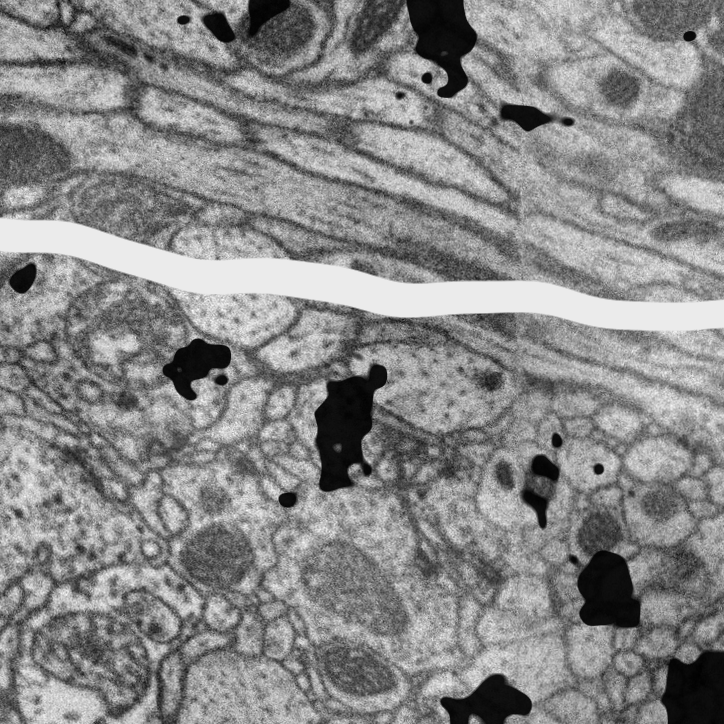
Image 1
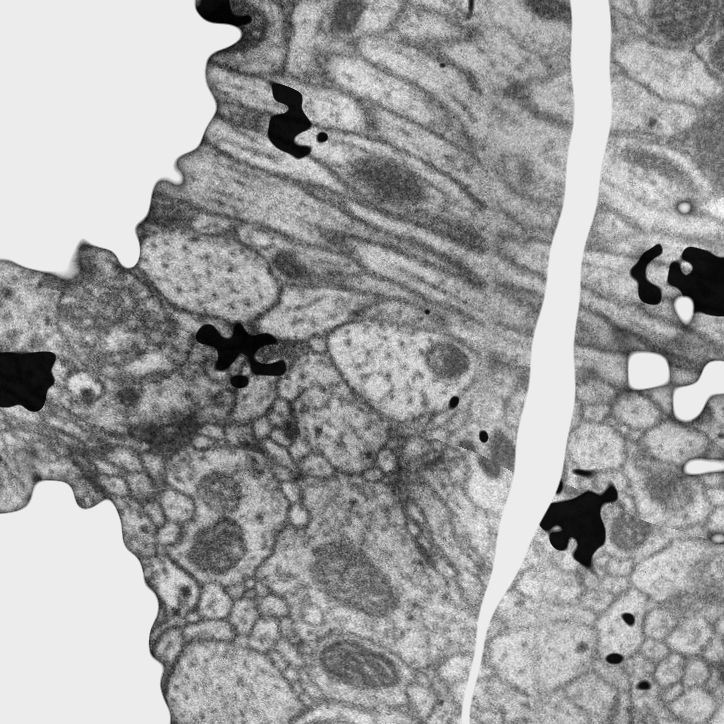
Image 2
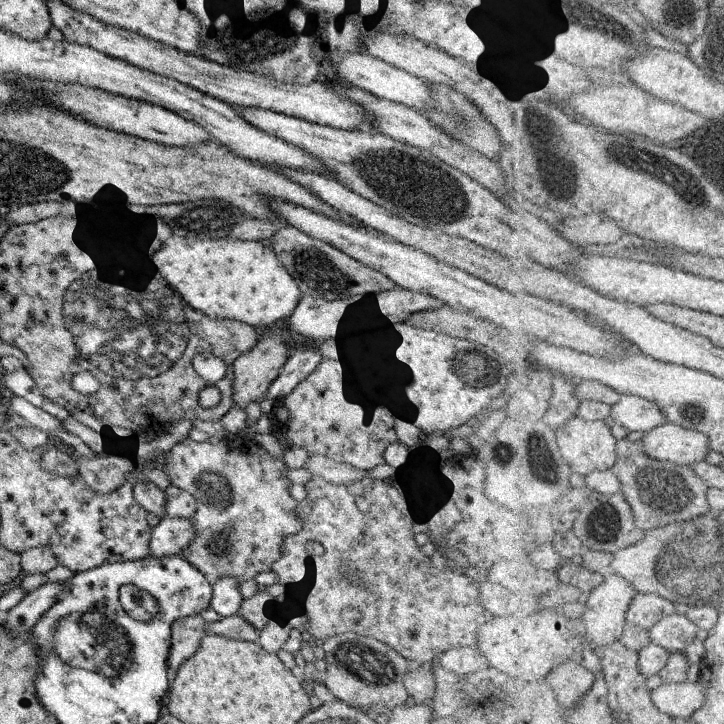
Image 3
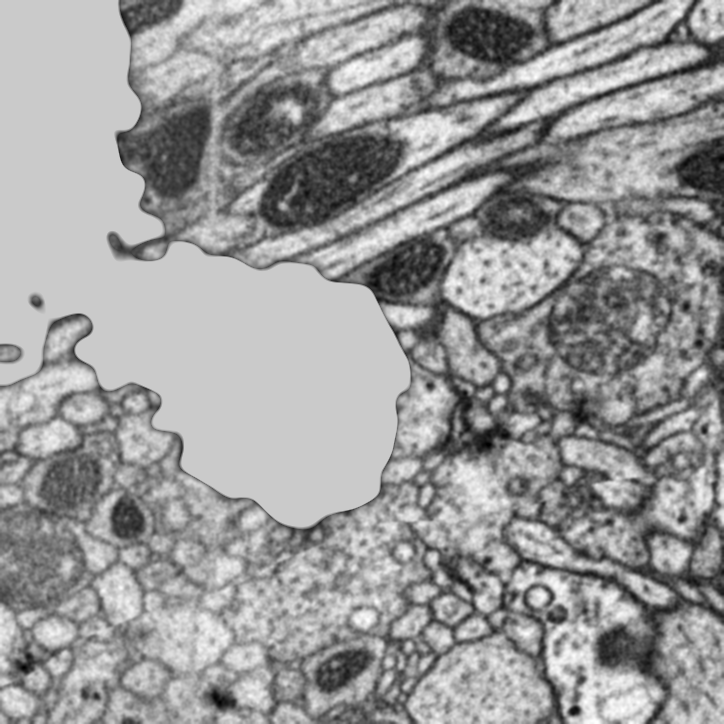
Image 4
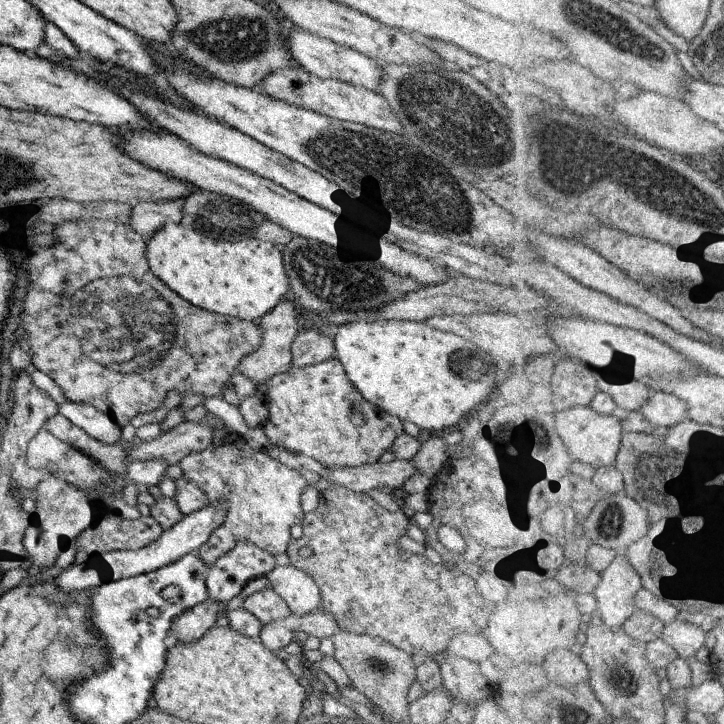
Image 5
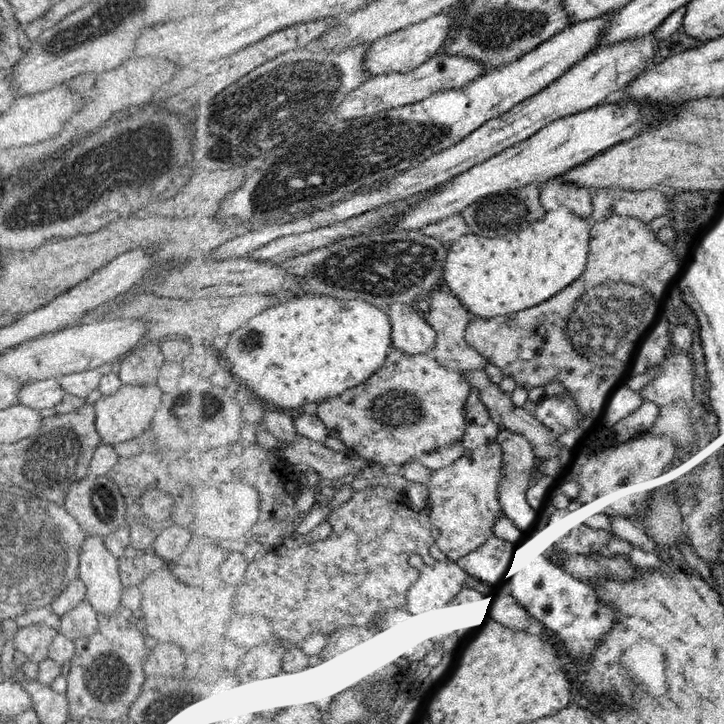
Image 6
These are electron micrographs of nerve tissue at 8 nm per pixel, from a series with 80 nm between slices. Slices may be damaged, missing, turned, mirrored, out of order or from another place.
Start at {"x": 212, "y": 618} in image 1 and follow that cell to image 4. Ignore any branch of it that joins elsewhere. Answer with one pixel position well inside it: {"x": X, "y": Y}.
{"x": 489, "y": 590}

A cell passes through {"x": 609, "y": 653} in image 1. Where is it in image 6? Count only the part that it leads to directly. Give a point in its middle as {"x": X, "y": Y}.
{"x": 97, "y": 570}

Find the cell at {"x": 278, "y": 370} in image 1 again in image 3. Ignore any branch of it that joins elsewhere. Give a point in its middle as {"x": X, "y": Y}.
{"x": 318, "y": 320}

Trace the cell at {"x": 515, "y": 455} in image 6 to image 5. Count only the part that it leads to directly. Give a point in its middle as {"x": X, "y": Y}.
{"x": 193, "y": 530}

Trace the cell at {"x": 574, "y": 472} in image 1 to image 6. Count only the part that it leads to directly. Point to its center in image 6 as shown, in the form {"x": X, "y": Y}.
{"x": 120, "y": 415}

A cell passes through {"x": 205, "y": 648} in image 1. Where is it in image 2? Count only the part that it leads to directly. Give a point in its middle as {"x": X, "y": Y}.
{"x": 206, "y": 629}

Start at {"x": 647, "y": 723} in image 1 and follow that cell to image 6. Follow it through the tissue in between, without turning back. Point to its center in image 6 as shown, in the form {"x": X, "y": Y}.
{"x": 6, "y": 701}

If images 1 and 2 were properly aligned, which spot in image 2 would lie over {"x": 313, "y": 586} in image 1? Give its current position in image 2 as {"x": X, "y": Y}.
{"x": 308, "y": 579}

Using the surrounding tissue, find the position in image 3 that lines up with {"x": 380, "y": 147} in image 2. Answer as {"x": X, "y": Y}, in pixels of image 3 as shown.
{"x": 412, "y": 155}

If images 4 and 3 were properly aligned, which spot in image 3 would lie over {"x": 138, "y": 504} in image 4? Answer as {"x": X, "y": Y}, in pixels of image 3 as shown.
{"x": 595, "y": 507}

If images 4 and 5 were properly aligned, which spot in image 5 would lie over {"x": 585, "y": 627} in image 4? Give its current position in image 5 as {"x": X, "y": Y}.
{"x": 128, "y": 624}

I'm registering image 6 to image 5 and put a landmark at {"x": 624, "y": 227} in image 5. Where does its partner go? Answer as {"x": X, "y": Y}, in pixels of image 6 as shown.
{"x": 100, "y": 226}

